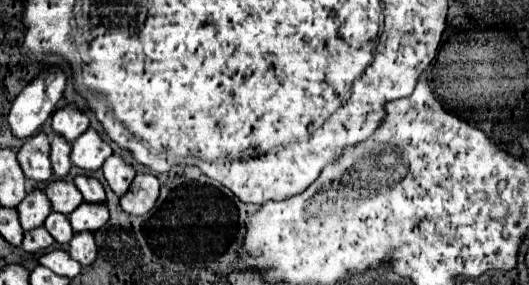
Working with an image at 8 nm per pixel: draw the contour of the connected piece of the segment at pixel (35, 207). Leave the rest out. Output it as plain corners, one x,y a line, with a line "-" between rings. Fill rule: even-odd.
36,188
30,194
26,194
26,198
16,206
16,210
20,214
22,228
34,230
44,224
46,216
52,212
52,206
50,206
50,200
46,198
46,194

